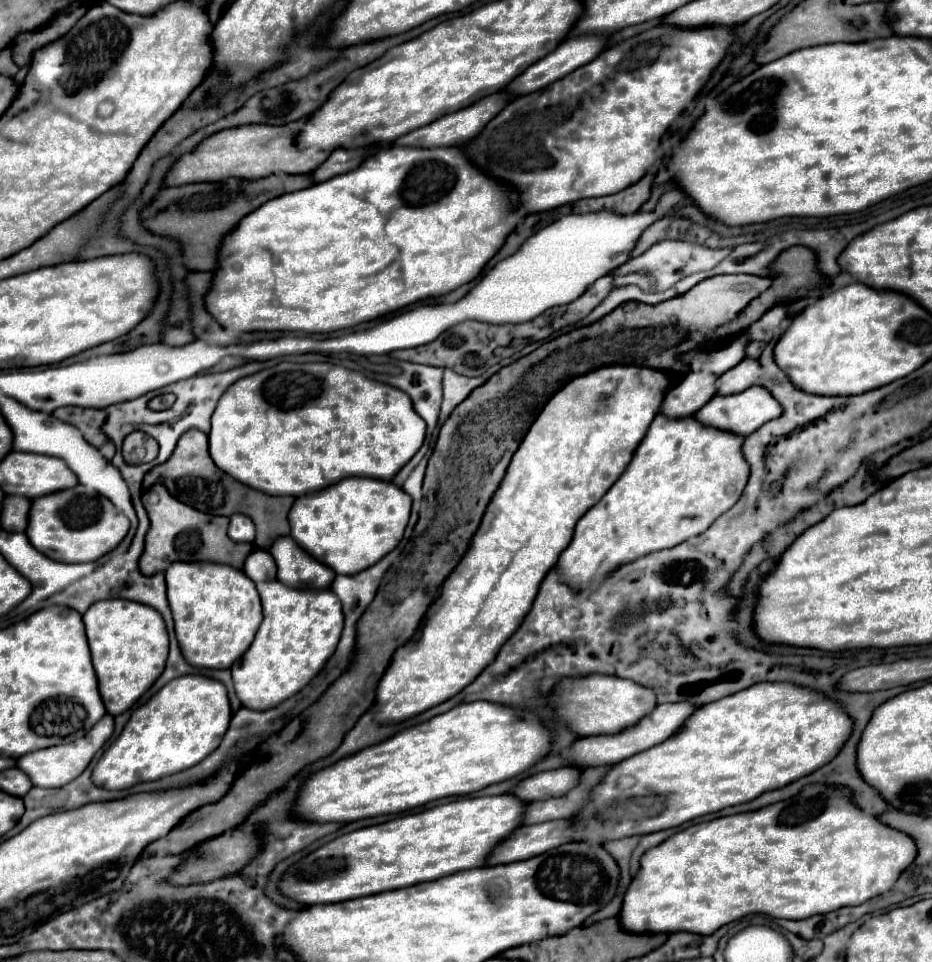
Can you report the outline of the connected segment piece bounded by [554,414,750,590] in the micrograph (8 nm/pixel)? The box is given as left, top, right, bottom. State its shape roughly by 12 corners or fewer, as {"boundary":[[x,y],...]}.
{"boundary":[[658,414],[558,564],[588,590],[736,504],[746,436]]}

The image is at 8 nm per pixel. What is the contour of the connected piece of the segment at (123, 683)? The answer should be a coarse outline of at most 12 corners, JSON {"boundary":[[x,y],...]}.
{"boundary":[[104,600],[84,614],[108,714],[126,712],[164,672],[156,610]]}

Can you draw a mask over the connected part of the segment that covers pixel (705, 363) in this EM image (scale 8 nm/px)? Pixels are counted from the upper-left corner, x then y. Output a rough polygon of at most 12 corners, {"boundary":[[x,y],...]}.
{"boundary":[[748,332],[714,352],[688,352],[694,370],[724,374],[744,360]]}

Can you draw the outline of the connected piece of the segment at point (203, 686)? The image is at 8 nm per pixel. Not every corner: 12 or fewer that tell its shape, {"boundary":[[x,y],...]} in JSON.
{"boundary":[[174,678],[98,760],[108,790],[186,770],[232,716],[222,682]]}

